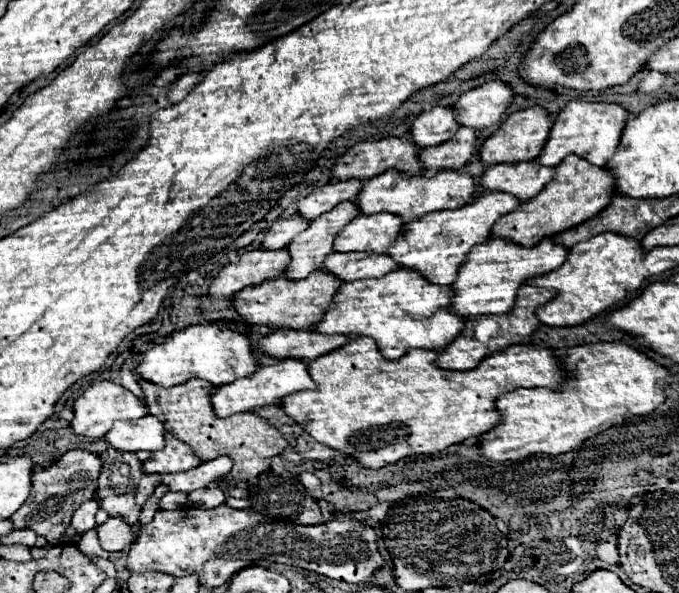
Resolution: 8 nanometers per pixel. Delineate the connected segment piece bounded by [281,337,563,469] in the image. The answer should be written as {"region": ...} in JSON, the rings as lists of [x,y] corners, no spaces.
{"region":[[[353,337],[337,351],[307,361],[309,375],[317,383],[317,389],[293,393],[281,401],[281,407],[317,443],[337,449],[347,457],[353,457],[367,469],[381,469],[385,465],[399,463],[407,455],[433,455],[447,449],[449,445],[463,443],[493,429],[501,421],[501,415],[495,409],[495,401],[505,391],[513,391],[517,387],[553,389],[563,379],[563,369],[561,365],[557,365],[559,361],[553,351],[533,345],[511,345],[485,357],[471,371],[445,371],[433,365],[435,359],[435,351],[413,349],[399,361],[385,361],[373,339]]]}

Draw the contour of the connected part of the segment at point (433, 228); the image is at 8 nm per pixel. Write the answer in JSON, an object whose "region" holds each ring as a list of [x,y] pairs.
{"region":[[[483,193],[475,203],[469,203],[455,211],[437,211],[429,213],[417,221],[403,223],[401,235],[397,237],[397,243],[389,247],[387,255],[403,267],[413,269],[421,277],[425,277],[429,283],[435,285],[451,285],[457,279],[457,271],[461,263],[465,261],[471,247],[485,243],[489,239],[489,231],[493,223],[501,217],[513,211],[519,205],[519,199],[515,199],[509,193]]]}

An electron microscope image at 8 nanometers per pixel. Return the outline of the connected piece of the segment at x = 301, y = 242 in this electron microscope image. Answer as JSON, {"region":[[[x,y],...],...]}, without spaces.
{"region":[[[341,203],[335,209],[327,211],[325,215],[319,215],[313,219],[297,239],[293,239],[287,247],[291,255],[291,263],[287,271],[283,273],[285,279],[305,279],[311,271],[319,269],[319,265],[325,261],[325,257],[333,251],[333,239],[335,235],[359,213],[355,203]]]}

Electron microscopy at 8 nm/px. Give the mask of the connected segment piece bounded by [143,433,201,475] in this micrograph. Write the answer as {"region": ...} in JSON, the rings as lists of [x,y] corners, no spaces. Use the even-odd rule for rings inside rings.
{"region":[[[165,433],[165,447],[161,451],[151,453],[151,457],[143,463],[145,473],[181,473],[197,467],[201,461],[193,455],[193,451],[171,433]]]}

